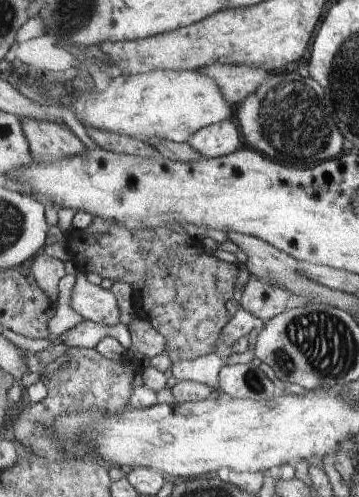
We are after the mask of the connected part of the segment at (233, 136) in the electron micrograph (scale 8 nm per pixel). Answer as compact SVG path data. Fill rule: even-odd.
M228 119L198 131L189 143L203 154L203 158L220 158L243 148L245 144L242 138L238 127Z

